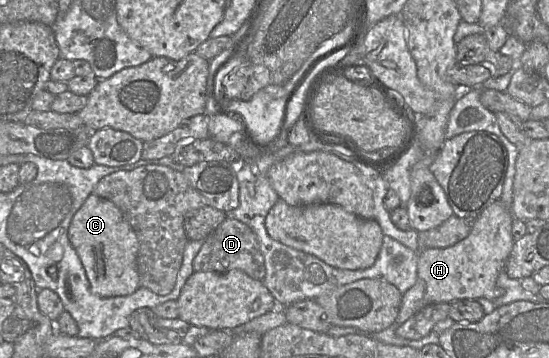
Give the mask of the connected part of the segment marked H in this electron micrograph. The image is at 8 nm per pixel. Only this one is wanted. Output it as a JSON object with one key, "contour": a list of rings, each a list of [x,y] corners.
{"contour":[[[497,200],[472,221],[469,235],[460,242],[446,248],[426,248],[418,252],[417,281],[402,294],[396,318],[398,326],[431,304],[480,298],[493,301],[497,277],[505,269],[514,242],[511,232],[514,218],[509,209]]]}

